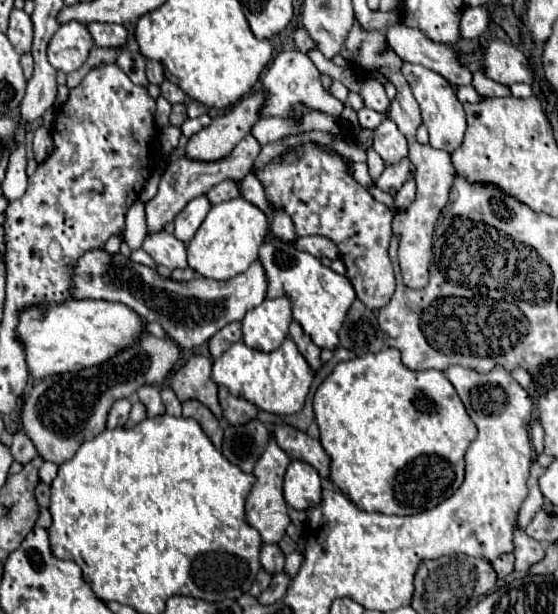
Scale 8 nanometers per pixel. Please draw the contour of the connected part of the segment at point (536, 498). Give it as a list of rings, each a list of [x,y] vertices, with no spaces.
[[[532,463],[532,469],[530,469],[530,479],[528,479],[528,497],[526,501],[522,503],[520,507],[520,513],[518,513],[518,527],[526,527],[530,523],[530,519],[536,515],[536,511],[542,507],[542,493],[538,489],[538,477],[542,475],[542,467],[538,463]]]

